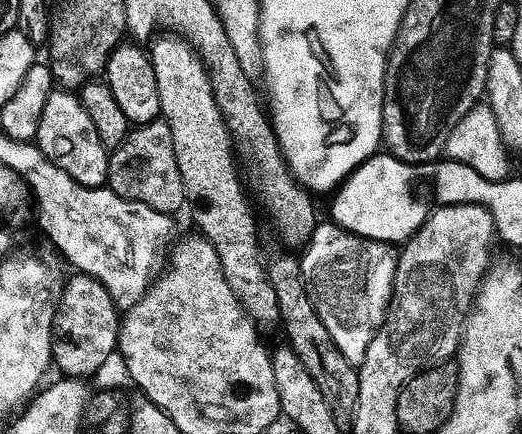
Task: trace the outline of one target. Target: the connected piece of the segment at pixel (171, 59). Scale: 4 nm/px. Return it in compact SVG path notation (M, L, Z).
M167 34L161 40L156 40L150 47L150 55L152 57L152 65L154 66L154 74L158 78L158 94L160 95L160 111L162 118L167 122L171 128L171 133L174 137L174 148L178 159L178 166L182 173L183 186L185 191L185 199L190 207L190 212L192 208L192 216L194 218L195 224L199 227L199 233L214 246L214 250L218 253L218 258L222 268L224 270L224 276L226 276L226 282L230 284L232 292L234 292L239 298L243 308L245 309L247 315L256 323L258 327L266 330L266 328L272 328L274 326L279 327L281 325L281 312L280 304L278 304L278 296L272 286L272 282L268 276L267 265L265 259L262 260L262 252L259 248L260 242L258 240L258 224L252 214L252 208L248 202L246 196L246 186L242 179L242 174L240 171L239 163L237 162L235 155L235 144L232 141L232 135L230 135L228 127L225 126L224 116L221 111L218 110L216 99L214 98L214 92L212 90L212 83L208 77L208 72L204 69L204 63L200 60L198 53L193 50L191 44L184 39L183 36L178 36L175 34Z

